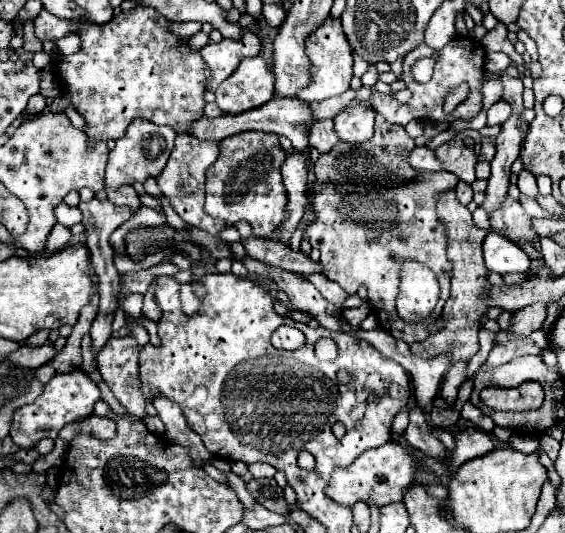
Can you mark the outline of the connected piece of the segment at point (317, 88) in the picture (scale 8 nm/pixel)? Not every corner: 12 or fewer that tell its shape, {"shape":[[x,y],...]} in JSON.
{"shape":[[341,20],[305,38],[311,80],[297,92],[321,102],[349,90],[353,54]]}

